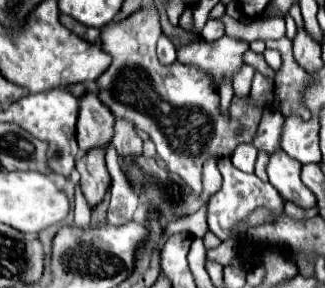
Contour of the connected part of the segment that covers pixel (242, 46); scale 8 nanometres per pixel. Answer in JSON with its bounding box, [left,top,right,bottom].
[177,36,249,88]

